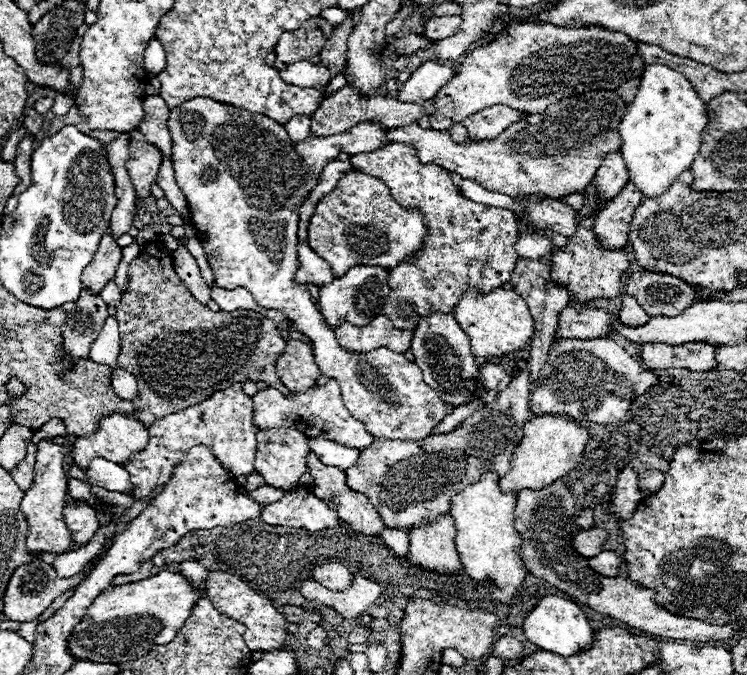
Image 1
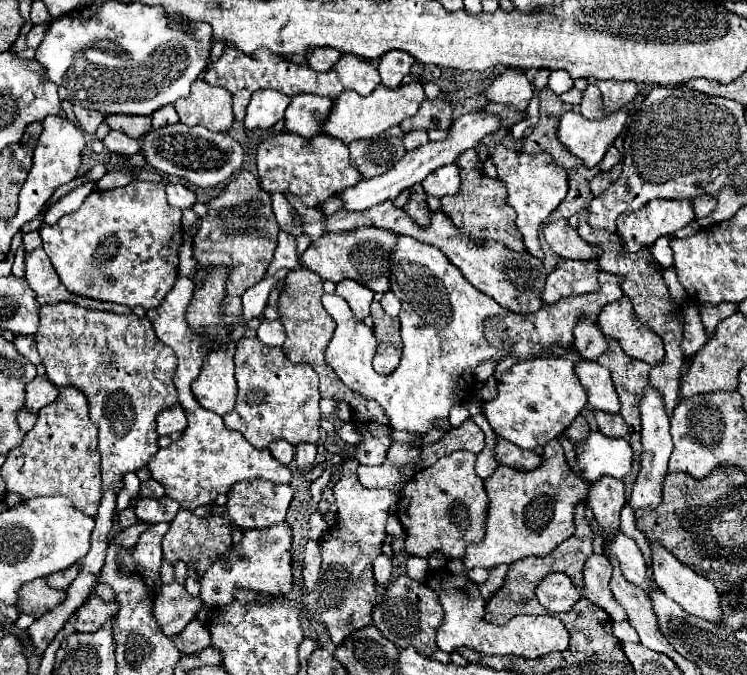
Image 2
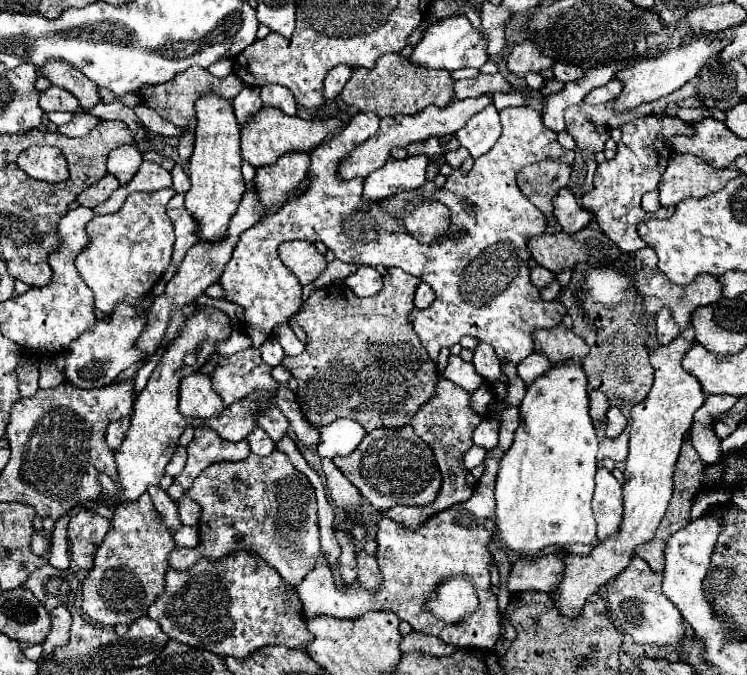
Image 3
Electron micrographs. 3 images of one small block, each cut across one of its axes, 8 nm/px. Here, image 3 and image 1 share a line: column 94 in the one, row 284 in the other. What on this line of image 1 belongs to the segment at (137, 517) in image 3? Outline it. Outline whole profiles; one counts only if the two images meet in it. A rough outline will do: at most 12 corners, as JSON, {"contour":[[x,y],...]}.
{"contour":[[582,222],[550,256],[570,302],[618,298],[626,250]]}

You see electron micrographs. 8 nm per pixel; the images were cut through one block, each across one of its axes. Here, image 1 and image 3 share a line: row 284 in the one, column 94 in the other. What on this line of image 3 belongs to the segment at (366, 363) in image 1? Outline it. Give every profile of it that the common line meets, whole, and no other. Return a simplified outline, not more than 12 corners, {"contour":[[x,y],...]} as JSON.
{"contour":[[174,188],[88,224],[76,268],[96,310],[136,304],[174,246]]}

